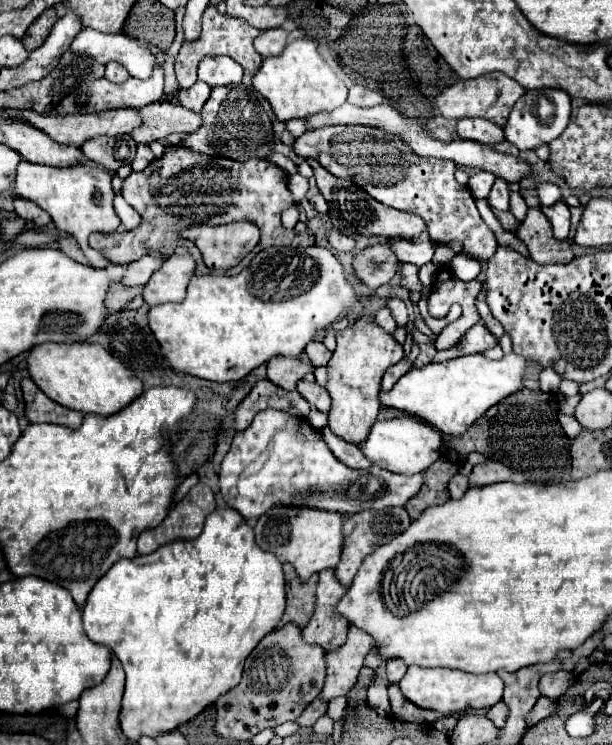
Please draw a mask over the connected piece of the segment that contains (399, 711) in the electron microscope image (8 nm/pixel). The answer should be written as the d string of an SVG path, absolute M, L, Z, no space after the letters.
M389 684L389 702L391 702L391 708L393 708L393 714L399 718L399 720L405 720L405 722L417 722L417 724L423 724L423 722L435 722L437 718L441 718L441 714L433 712L433 710L421 710L419 706L411 704L399 690L397 684Z

